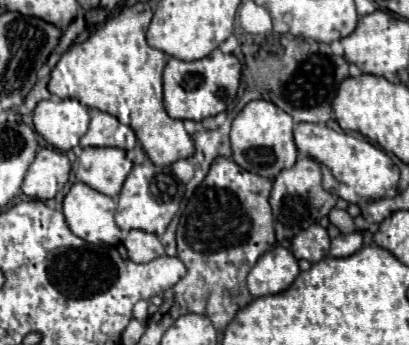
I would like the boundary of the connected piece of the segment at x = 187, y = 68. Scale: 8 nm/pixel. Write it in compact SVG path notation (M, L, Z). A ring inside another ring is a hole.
M218 48L210 56L194 62L170 58L164 68L164 106L168 116L178 120L200 122L204 118L226 112L228 104L236 100L240 88L240 74L240 60L234 54L224 54Z

